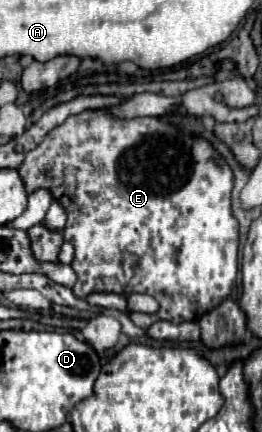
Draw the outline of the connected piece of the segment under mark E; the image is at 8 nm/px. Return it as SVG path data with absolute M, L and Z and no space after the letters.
M98 109L98 111L84 111L80 115L72 115L62 125L52 129L44 137L44 141L26 155L26 159L20 167L20 175L24 179L28 193L44 187L52 193L52 197L68 213L66 229L62 231L62 235L64 235L64 241L74 245L74 261L70 263L78 275L78 281L72 287L74 295L80 299L84 299L90 293L116 293L122 297L128 297L130 293L152 295L160 303L158 313L152 315L150 321L134 321L138 327L148 329L150 323L156 323L156 321L172 321L172 323L198 321L204 313L212 311L216 305L220 305L232 293L236 273L238 273L238 221L232 215L232 199L230 199L234 181L232 181L232 171L228 167L222 167L218 161L220 159L208 141L190 137L190 135L182 133L180 129L176 129L176 125L172 125L160 117L116 119L116 117L108 115L104 109Z

